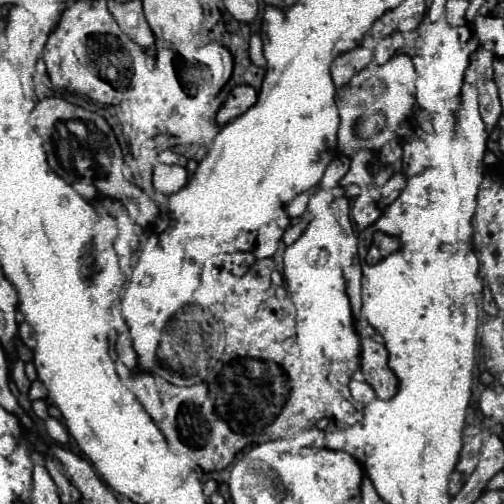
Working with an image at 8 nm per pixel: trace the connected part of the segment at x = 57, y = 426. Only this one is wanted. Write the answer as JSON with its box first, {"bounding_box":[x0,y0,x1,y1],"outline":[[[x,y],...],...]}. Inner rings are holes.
{"bounding_box":[46,418,70,444],"outline":[[[48,418],[46,420],[46,430],[54,440],[58,440],[62,444],[66,444],[68,438],[70,438],[70,434],[68,434],[68,430],[66,430],[66,426],[64,426],[64,422],[60,418]]]}

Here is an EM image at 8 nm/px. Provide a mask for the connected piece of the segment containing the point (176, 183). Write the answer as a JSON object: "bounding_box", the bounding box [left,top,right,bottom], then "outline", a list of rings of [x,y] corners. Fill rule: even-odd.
{"bounding_box":[154,164,188,194],"outline":[[[158,164],[156,170],[154,170],[154,186],[162,192],[162,194],[174,194],[178,192],[188,180],[188,172],[174,164],[174,166],[168,166],[168,164]]]}

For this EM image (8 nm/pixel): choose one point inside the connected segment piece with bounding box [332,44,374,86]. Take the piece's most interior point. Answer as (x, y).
(345, 65)

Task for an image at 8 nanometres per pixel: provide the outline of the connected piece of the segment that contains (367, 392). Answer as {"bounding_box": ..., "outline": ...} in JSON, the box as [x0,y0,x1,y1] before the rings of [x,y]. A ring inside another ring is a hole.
{"bounding_box":[350,380,376,404],"outline":[[[350,380],[350,392],[352,392],[352,398],[360,404],[368,404],[376,398],[374,390],[366,384],[366,382],[356,382],[356,380]]]}

